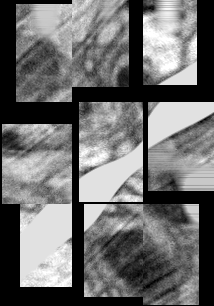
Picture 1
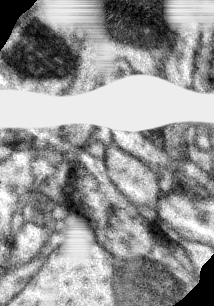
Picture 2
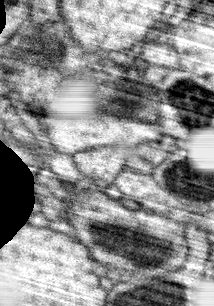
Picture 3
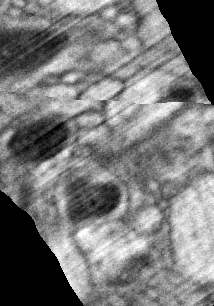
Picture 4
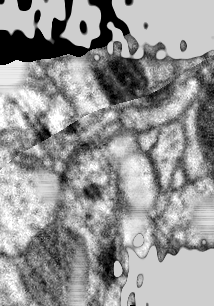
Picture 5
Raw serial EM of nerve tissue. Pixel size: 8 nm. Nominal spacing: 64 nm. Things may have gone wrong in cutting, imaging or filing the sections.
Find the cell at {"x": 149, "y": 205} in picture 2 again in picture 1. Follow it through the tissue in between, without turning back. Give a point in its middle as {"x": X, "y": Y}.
{"x": 88, "y": 157}

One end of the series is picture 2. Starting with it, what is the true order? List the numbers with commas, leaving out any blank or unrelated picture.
2, 5, 1, 4, 3

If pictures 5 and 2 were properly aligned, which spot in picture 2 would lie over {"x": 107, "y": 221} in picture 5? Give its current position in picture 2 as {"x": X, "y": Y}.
{"x": 144, "y": 224}

